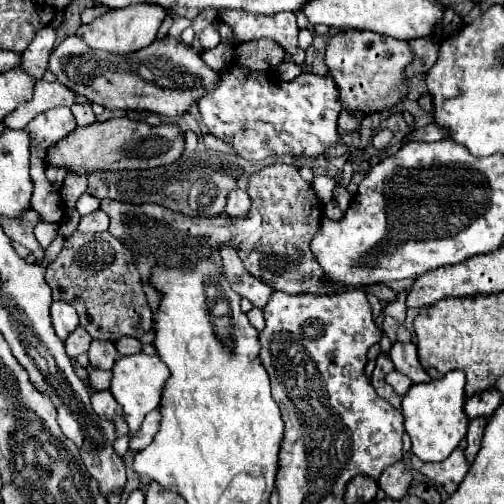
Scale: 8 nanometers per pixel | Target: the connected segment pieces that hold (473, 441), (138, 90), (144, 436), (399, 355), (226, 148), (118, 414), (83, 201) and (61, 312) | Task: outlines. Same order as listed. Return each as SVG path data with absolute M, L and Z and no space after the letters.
M476 418L470 422L470 428L468 428L468 448L464 450L468 462L472 464L478 456L478 450L480 450L480 442L482 442L482 430L486 426L486 418Z
M68 36L64 42L60 42L52 56L50 56L50 70L56 74L58 82L68 86L72 92L86 96L90 102L102 104L110 110L150 110L154 114L162 116L182 116L186 114L192 104L196 104L202 96L210 94L216 88L216 82L220 80L220 72L212 70L210 66L204 64L200 52L194 48L186 46L184 42L166 36L160 40L154 40L150 46L132 52L132 54L110 54L110 52L100 52L100 50L90 50L80 42L76 36Z
M158 408L156 410L152 410L146 418L144 418L144 422L142 422L142 426L140 426L140 430L134 434L134 438L130 438L130 452L140 452L140 450L144 450L146 446L148 446L148 442L152 442L152 438L154 438L154 434L156 434L156 430L158 430L158 424L160 424L160 412L158 412Z
M396 342L392 346L390 358L396 366L398 372L406 374L408 378L412 378L412 382L430 382L432 378L426 374L426 370L422 368L422 364L418 362L418 354L416 354L416 346L412 342Z
M206 134L206 136L204 136L204 144L206 144L210 150L218 150L218 152L226 152L226 154L234 154L234 152L236 152L230 144L226 144L224 140L220 140L220 138L212 136L212 134Z
M104 390L100 394L92 394L92 410L96 414L100 414L100 418L114 422L118 438L128 434L128 424L122 418L122 410L120 410L120 406L116 406L116 400L108 394L108 390Z
M82 194L78 198L78 204L76 204L76 210L80 212L80 215L86 215L88 212L94 212L100 208L100 200L90 196L90 194Z
M52 302L50 316L52 316L54 330L62 340L68 338L68 334L72 330L76 330L76 326L78 326L78 314L68 302Z

